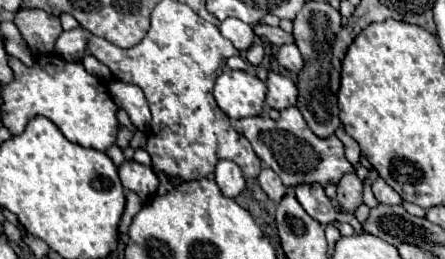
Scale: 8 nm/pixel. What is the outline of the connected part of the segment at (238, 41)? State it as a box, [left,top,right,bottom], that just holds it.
[219,18,255,52]

